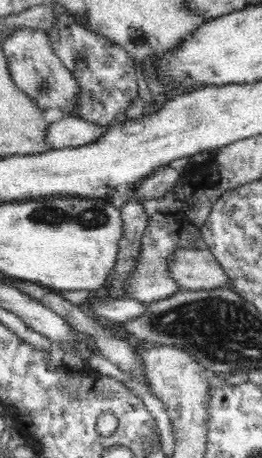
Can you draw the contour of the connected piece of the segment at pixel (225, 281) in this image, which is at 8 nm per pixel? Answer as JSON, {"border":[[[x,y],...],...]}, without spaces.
{"border":[[[176,248],[169,261],[169,276],[177,281],[180,290],[207,290],[212,288],[231,287],[230,278],[219,265],[214,254],[207,248]]]}

